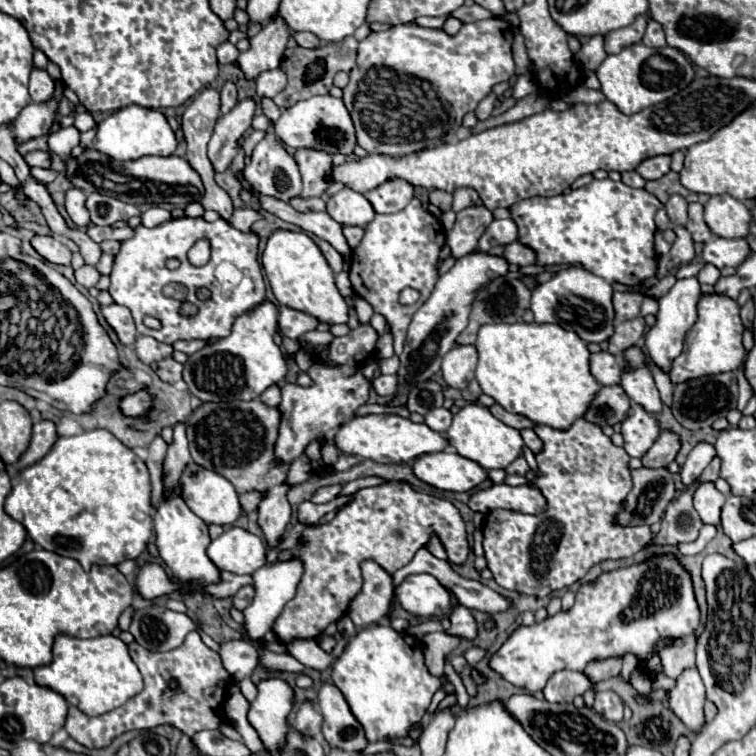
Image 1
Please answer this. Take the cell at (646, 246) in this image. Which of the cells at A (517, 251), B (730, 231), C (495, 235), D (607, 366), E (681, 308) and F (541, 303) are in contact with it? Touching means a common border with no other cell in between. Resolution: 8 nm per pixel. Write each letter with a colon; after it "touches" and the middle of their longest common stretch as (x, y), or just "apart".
A: touches (530, 248)
B: apart
C: touches (516, 226)
D: apart
E: apart
F: touches (592, 273)

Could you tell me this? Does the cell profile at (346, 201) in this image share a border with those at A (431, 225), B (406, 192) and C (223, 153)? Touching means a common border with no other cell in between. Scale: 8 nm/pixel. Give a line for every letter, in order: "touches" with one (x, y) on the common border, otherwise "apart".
A: touches (370, 221)
B: touches (370, 203)
C: apart

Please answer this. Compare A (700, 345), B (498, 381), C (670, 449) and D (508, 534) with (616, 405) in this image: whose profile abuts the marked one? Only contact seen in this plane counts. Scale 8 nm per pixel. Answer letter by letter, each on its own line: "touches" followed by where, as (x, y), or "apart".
A: apart
B: touches (592, 401)
C: apart
D: touches (593, 422)

